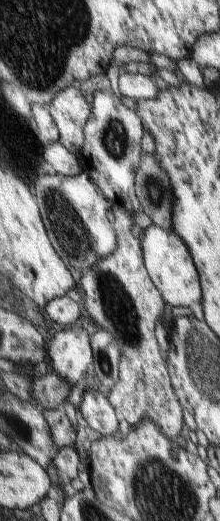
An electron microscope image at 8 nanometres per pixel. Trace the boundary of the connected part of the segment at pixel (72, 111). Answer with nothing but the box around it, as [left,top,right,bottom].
[51,84,93,157]

